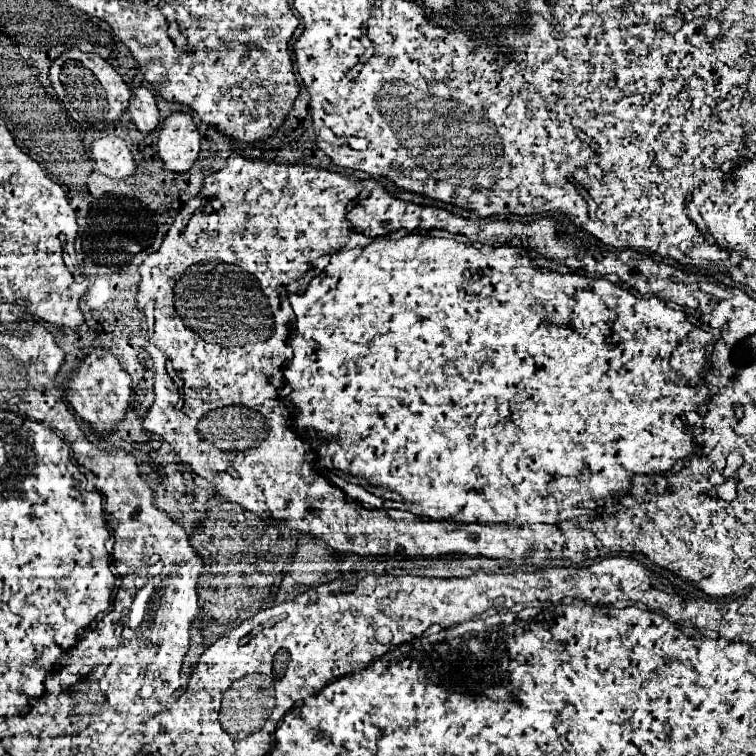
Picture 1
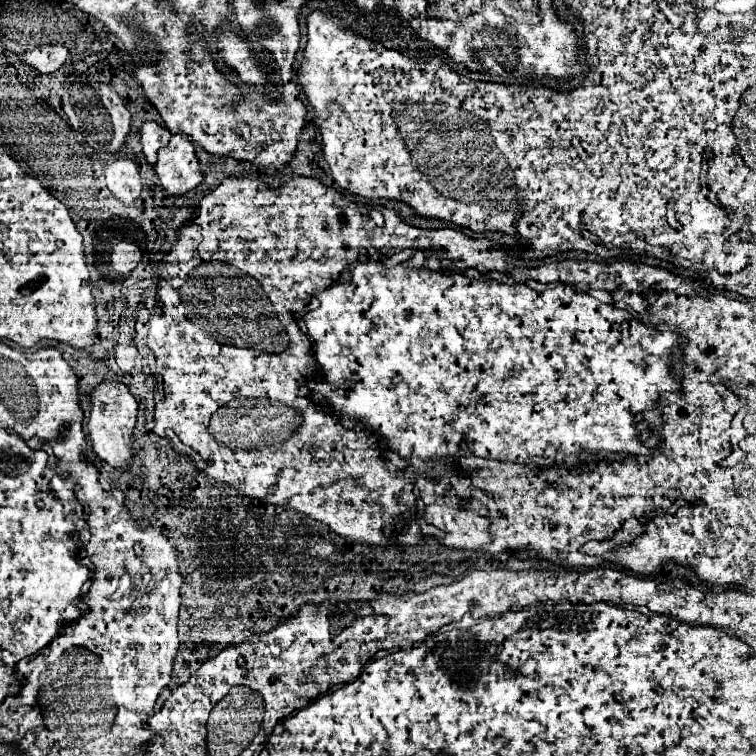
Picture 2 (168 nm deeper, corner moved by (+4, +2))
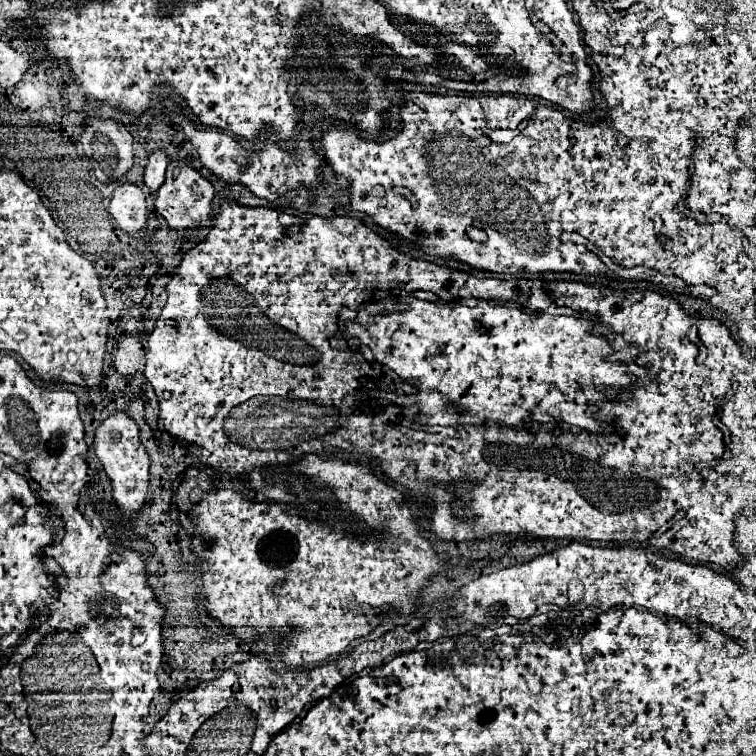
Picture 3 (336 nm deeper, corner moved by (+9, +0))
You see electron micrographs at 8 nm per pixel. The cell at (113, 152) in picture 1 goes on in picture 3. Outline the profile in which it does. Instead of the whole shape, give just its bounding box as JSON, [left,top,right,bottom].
[109,184,147,236]

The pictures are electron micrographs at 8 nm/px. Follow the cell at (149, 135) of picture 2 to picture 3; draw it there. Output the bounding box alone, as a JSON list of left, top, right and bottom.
[145,150,169,192]

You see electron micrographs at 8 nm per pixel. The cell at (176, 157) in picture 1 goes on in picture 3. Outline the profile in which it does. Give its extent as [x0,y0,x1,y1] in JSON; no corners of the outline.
[157,162,215,230]

